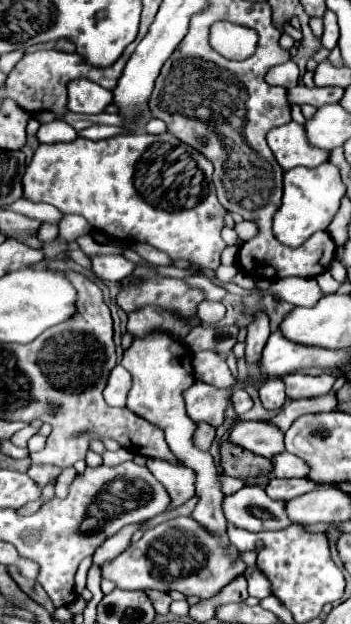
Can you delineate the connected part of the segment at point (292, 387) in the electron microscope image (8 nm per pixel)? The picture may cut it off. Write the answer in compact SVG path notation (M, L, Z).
M291 374L283 378L287 386L287 397L291 400L297 398L311 398L311 396L321 396L331 392L331 386L335 378L331 376L303 376L303 374Z

